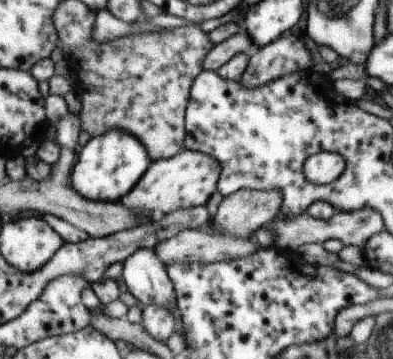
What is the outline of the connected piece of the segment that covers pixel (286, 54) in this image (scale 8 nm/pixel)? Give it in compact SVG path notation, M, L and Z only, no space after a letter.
M292 33L278 37L277 41L272 41L269 45L254 48L247 58L246 68L238 77L238 83L246 89L262 87L270 81L312 65L304 43Z

